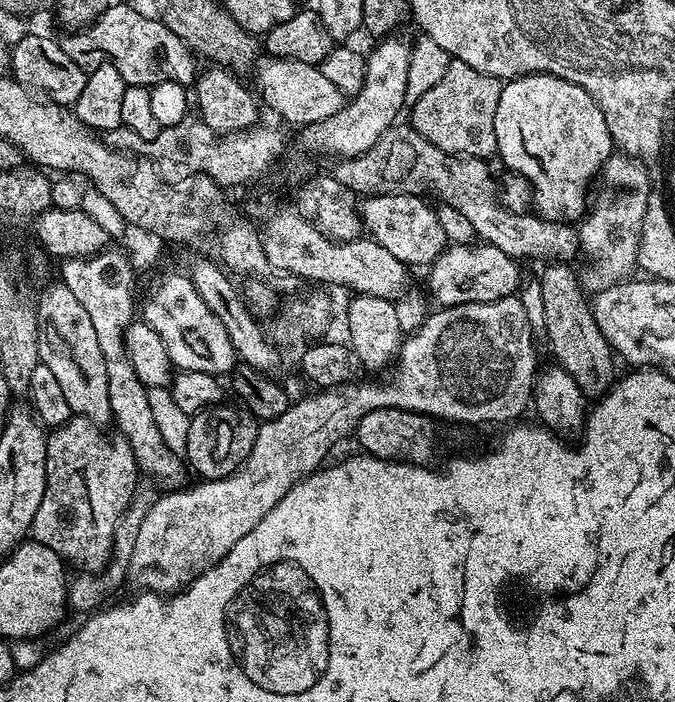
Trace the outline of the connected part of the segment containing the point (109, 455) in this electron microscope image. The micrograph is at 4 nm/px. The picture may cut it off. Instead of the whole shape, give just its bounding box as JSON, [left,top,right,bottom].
[30,415,141,570]

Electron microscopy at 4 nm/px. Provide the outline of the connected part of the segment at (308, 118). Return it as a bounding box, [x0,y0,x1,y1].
[254,56,346,126]

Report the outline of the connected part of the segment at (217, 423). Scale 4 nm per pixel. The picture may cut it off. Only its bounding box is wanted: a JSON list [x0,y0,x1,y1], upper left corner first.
[184,405,258,480]

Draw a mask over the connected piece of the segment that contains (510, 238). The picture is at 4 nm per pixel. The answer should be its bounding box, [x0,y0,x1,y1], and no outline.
[334,123,580,262]

